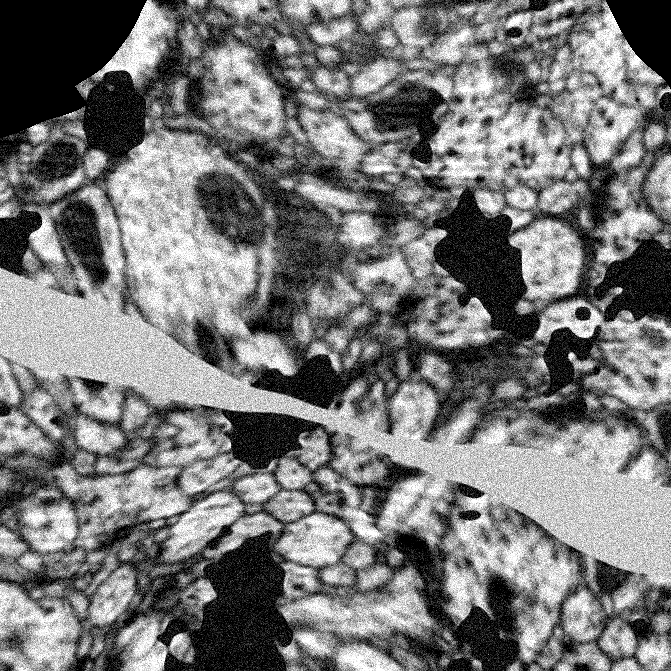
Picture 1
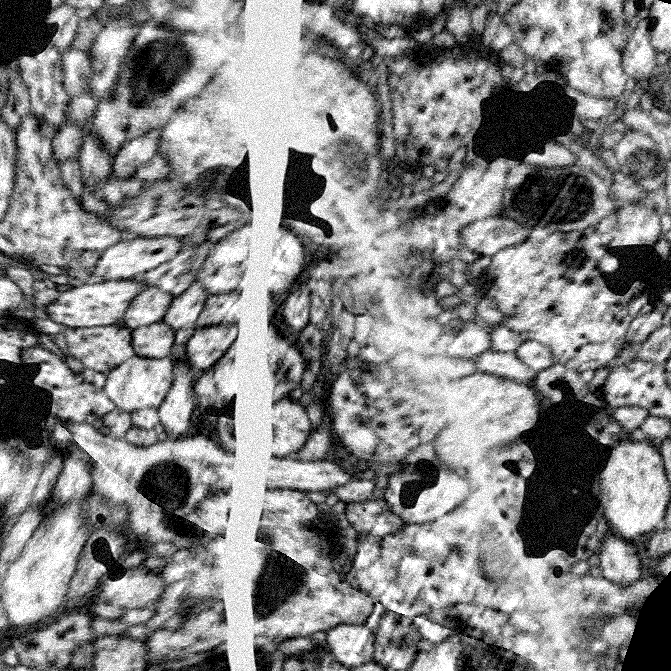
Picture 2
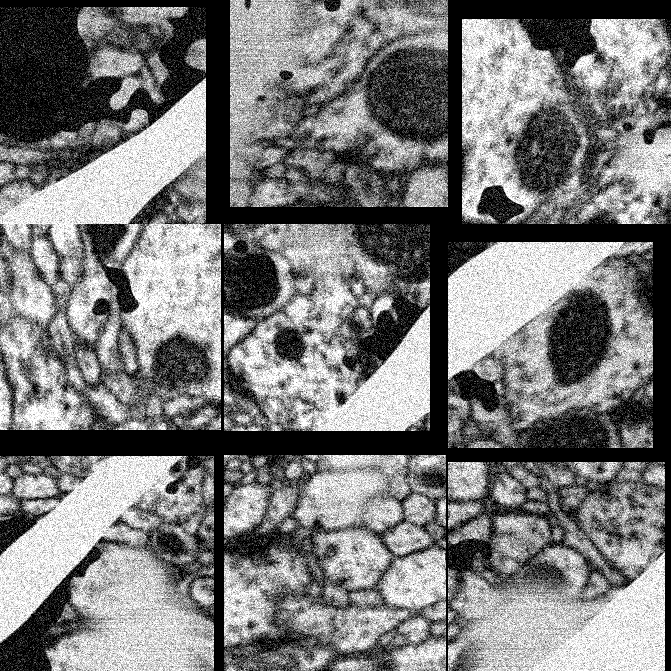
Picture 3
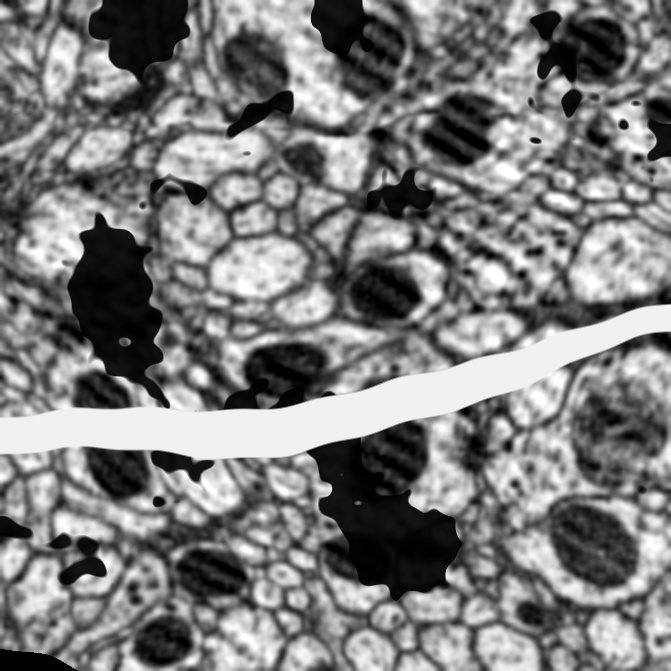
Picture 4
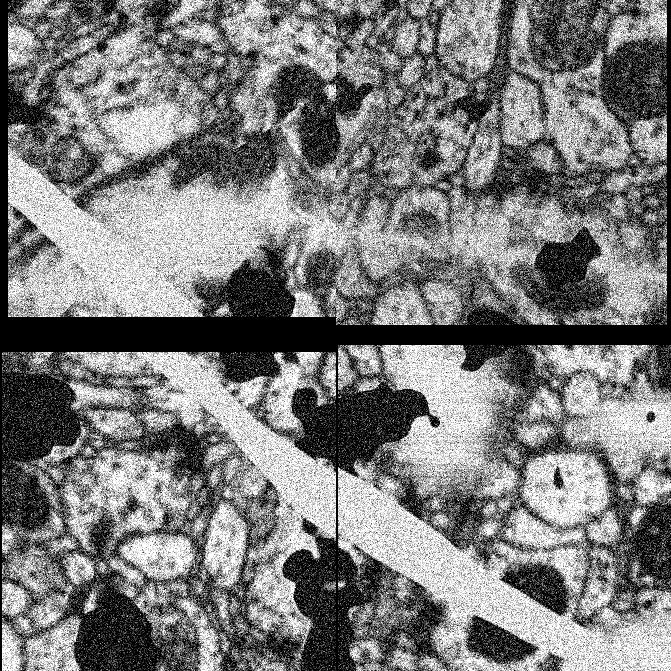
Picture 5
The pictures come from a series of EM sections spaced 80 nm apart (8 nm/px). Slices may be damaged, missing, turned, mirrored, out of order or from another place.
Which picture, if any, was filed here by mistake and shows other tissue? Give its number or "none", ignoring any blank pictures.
none

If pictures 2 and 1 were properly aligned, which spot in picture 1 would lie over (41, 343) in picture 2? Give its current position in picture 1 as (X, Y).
(194, 578)

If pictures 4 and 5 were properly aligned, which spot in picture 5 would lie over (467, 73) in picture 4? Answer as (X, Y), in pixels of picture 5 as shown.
(244, 81)

